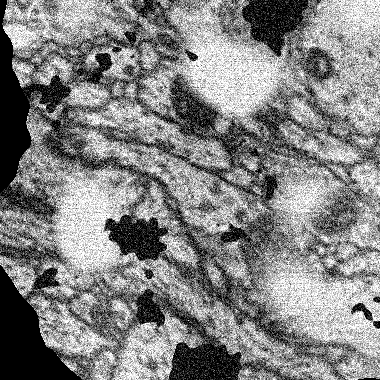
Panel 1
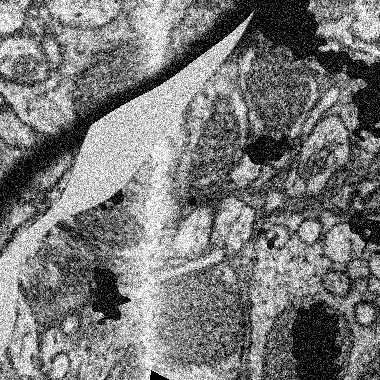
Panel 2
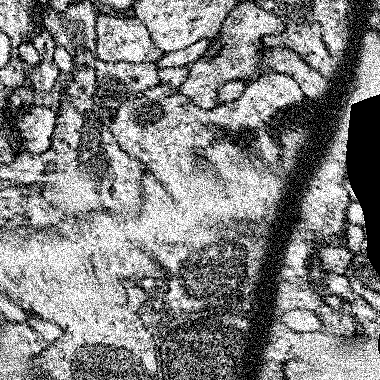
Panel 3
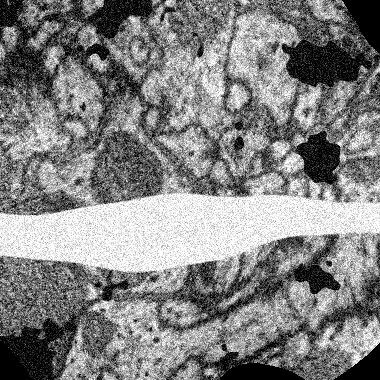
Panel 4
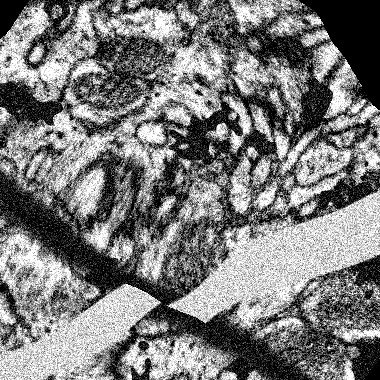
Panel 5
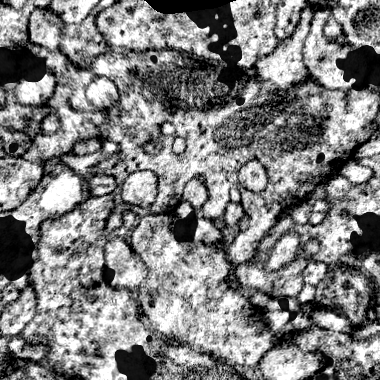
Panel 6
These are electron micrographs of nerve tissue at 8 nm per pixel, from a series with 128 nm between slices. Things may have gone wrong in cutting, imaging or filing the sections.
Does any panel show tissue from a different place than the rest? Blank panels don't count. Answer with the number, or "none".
1

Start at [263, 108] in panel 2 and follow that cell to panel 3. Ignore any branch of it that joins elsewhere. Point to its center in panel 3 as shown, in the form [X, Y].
[117, 82]

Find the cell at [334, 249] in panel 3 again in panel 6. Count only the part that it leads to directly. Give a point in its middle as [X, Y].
[14, 318]

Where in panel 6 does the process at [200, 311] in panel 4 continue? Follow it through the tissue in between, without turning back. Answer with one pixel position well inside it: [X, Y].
[124, 269]

